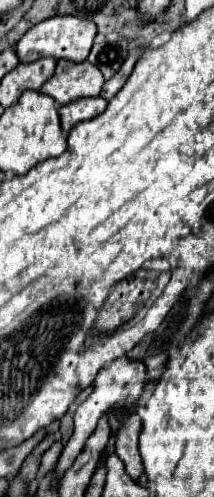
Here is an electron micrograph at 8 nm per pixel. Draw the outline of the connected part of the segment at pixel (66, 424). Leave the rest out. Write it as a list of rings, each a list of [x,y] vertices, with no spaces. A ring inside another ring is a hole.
[[[91,388],[83,390],[83,394],[79,394],[79,398],[69,406],[67,414],[61,418],[61,440],[63,440],[63,446],[69,442],[69,438],[71,438],[71,434],[73,434],[73,414],[75,414],[77,406],[79,406],[89,394],[91,394]]]

